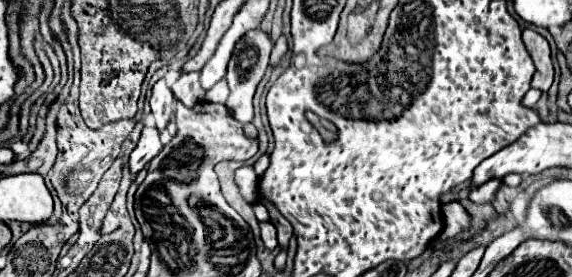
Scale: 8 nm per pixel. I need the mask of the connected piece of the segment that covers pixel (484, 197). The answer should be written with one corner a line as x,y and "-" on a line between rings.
491,179
491,181
487,181
485,185
475,187
475,189
469,193
469,199
471,199
473,203
489,203
489,201
493,199
495,191
499,189
499,185
501,185
499,179
495,179
495,181

